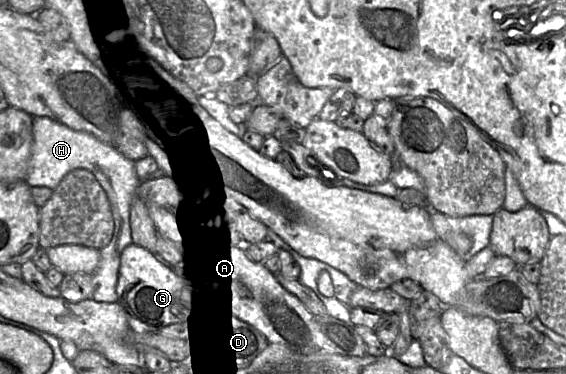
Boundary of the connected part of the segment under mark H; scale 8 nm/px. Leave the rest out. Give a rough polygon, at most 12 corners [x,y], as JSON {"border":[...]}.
{"border":[[32,119],[25,180],[55,189],[74,169],[95,175],[114,220],[93,273],[97,302],[118,301],[132,244],[135,161],[94,135]]}

